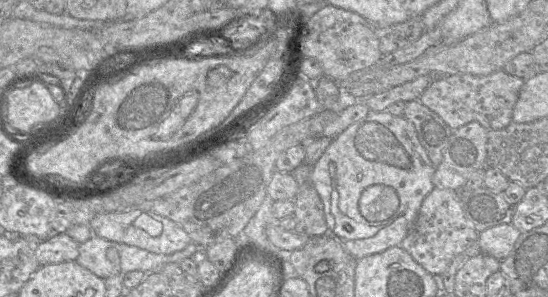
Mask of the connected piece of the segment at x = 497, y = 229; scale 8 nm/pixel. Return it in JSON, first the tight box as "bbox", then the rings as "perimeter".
{"bbox":[479,224,521,261],"perimeter":[[[501,224],[479,233],[481,252],[499,261],[504,260],[514,248],[521,232],[510,224]]]}

